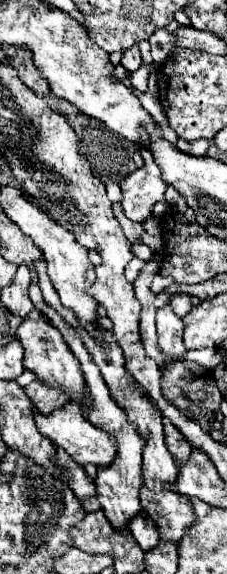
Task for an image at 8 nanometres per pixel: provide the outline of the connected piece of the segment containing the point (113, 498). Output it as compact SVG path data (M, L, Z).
M36 285L30 287L30 299L32 303L36 305L36 309L48 317L52 321L54 327L58 327L58 331L64 335L64 339L68 341L72 353L76 355L76 359L80 361L80 367L82 367L82 373L84 373L84 381L86 381L86 389L88 389L88 405L82 407L82 411L86 413L86 419L100 427L104 433L108 433L110 437L114 437L116 445L118 445L118 453L116 453L116 459L106 465L106 467L98 467L98 475L96 475L96 487L98 487L98 501L102 505L102 511L104 515L108 517L108 521L116 527L116 529L122 529L124 525L130 523L130 519L142 511L140 507L140 497L138 497L138 491L140 491L140 485L142 485L142 447L144 447L144 441L142 437L136 433L136 429L128 423L126 419L126 413L118 407L118 403L110 397L110 389L106 385L106 381L102 379L96 363L92 361L90 353L86 351L84 343L82 343L82 337L78 335L78 331L74 327L70 327L50 305L46 305L46 301L42 299L42 293Z

